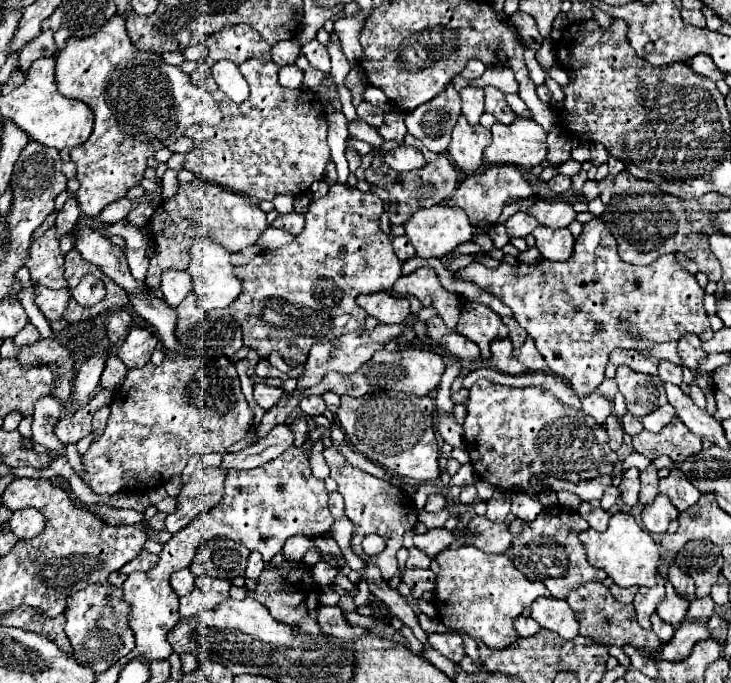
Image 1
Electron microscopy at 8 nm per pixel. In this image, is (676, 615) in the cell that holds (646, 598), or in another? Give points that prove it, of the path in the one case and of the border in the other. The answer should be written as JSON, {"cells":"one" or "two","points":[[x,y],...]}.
{"cells":"two","points":[[655,613],[658,604],[662,600],[664,600],[664,596],[666,596],[667,581]]}

